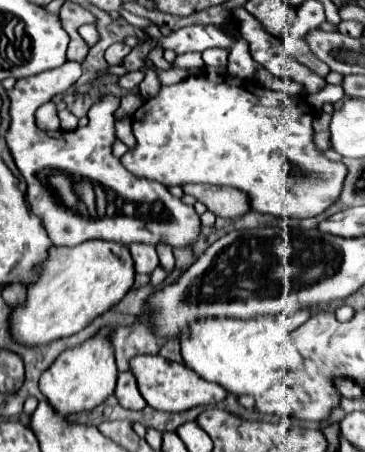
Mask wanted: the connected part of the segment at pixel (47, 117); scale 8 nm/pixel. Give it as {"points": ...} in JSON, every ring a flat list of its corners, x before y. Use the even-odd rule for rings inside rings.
{"points":[[44,103,44,105,40,105,40,109,36,109,36,125,44,131,60,129,54,103]]}

